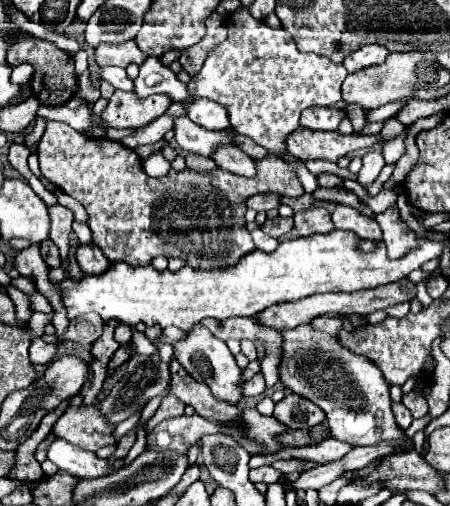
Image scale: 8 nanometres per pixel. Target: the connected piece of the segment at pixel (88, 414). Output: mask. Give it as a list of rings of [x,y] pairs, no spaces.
[[[95,404],[91,406],[69,406],[63,416],[55,422],[53,434],[63,438],[83,450],[99,450],[101,446],[115,446],[117,438],[113,436],[111,422],[99,414]]]

